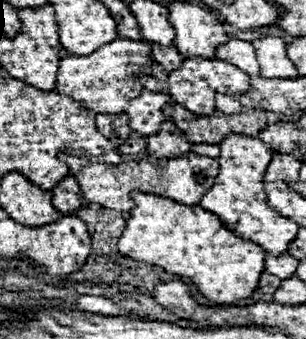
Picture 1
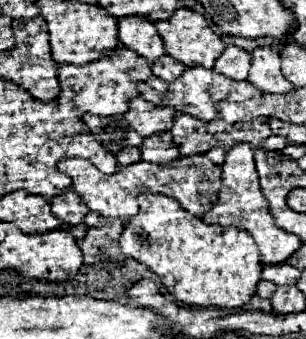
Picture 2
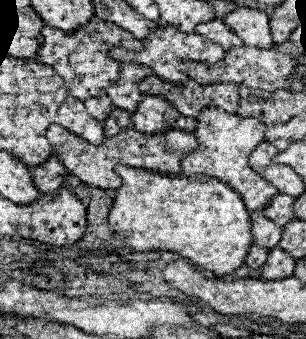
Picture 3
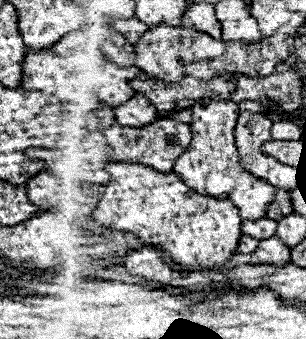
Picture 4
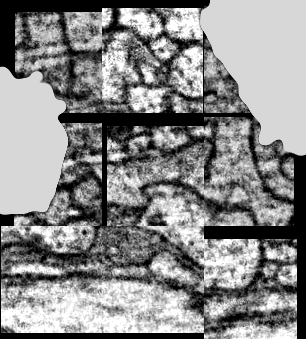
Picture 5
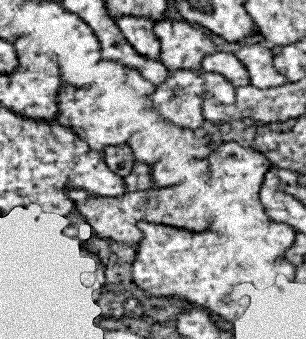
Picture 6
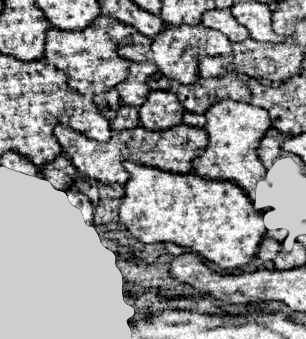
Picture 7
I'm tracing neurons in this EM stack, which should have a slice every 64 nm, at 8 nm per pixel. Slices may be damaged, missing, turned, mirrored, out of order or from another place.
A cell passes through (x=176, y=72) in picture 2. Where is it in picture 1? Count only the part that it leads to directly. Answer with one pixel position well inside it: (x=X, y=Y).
(x=169, y=57)

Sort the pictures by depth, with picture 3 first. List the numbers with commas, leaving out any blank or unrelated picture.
3, 7, 6, 1, 4, 5, 2

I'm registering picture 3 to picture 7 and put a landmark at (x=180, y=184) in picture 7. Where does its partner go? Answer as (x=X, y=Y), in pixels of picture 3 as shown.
(x=173, y=193)

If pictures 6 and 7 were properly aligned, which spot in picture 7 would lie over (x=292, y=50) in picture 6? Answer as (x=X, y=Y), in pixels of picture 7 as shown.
(x=293, y=9)

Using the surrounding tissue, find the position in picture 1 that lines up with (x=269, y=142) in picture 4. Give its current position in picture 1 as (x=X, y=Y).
(x=300, y=186)

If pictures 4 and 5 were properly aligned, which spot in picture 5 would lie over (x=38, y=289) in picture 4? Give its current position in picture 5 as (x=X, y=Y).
(x=67, y=274)

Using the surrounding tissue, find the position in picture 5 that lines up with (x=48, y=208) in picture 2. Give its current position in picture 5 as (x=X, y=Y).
(x=72, y=200)

